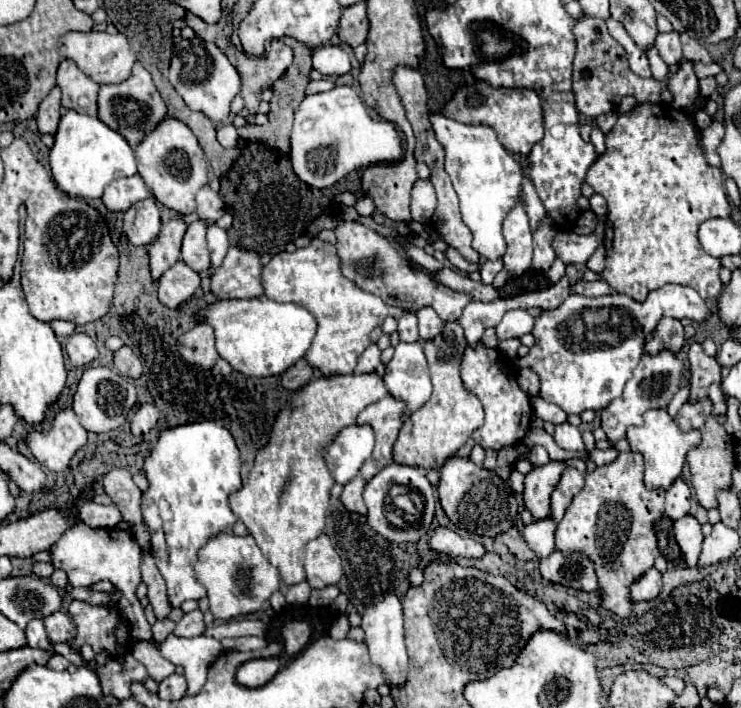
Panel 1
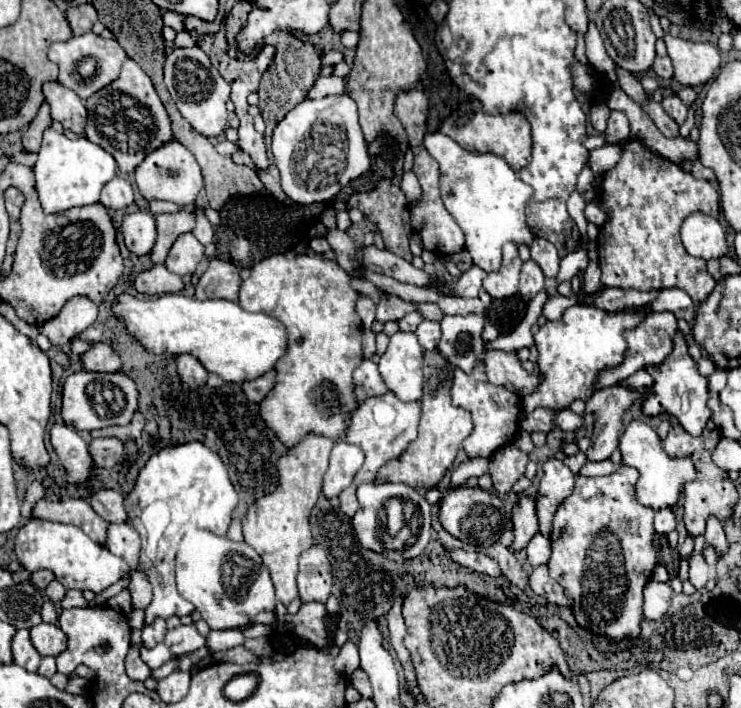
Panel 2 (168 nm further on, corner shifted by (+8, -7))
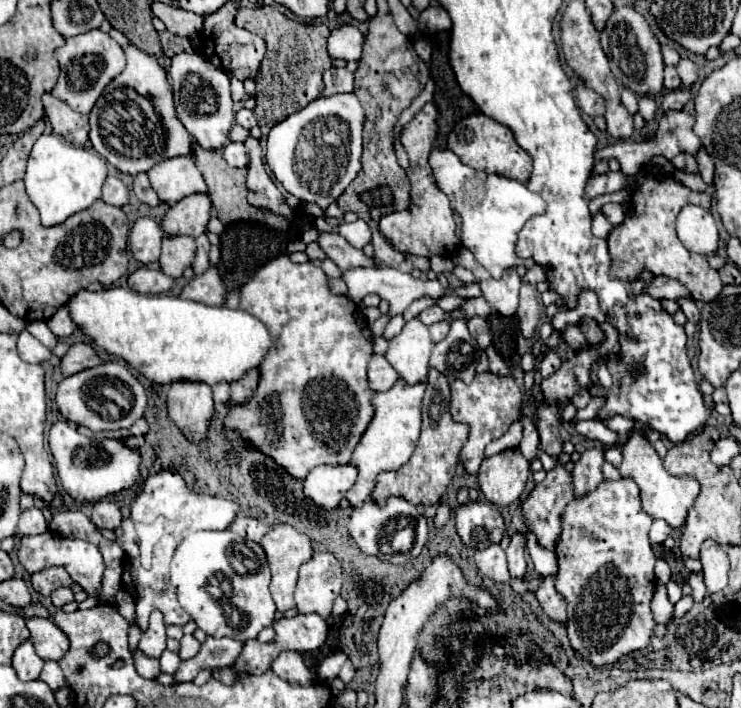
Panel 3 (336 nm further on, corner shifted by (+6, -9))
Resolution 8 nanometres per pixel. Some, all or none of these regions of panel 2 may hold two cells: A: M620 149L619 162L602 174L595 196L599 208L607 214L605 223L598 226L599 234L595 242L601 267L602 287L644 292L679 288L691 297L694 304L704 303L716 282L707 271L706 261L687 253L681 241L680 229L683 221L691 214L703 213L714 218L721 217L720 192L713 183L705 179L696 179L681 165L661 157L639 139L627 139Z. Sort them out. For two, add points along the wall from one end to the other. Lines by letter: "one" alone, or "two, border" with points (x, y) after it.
A: one

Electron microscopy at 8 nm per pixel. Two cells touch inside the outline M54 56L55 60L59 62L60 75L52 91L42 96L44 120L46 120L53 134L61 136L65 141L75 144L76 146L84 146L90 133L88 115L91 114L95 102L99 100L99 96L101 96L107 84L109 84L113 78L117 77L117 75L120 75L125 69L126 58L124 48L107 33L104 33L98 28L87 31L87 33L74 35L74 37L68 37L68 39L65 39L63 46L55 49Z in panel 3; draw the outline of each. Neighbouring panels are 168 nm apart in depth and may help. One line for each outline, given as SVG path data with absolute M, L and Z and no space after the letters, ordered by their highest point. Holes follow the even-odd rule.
M99 28L68 37L63 46L55 49L54 56L59 62L60 75L51 94L65 101L73 111L87 116L91 114L107 84L120 75L126 65L124 48Z
M51 92L42 96L44 120L53 134L76 146L84 146L90 133L87 115L70 109L65 101L53 97Z

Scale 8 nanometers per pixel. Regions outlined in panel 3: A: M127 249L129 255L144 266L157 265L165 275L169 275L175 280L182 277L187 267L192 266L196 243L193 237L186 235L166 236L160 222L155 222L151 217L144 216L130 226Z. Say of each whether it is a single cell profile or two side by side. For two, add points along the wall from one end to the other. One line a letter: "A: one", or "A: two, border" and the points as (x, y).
A: two, border (165, 235), (161, 238), (161, 250), (156, 262), (157, 264)

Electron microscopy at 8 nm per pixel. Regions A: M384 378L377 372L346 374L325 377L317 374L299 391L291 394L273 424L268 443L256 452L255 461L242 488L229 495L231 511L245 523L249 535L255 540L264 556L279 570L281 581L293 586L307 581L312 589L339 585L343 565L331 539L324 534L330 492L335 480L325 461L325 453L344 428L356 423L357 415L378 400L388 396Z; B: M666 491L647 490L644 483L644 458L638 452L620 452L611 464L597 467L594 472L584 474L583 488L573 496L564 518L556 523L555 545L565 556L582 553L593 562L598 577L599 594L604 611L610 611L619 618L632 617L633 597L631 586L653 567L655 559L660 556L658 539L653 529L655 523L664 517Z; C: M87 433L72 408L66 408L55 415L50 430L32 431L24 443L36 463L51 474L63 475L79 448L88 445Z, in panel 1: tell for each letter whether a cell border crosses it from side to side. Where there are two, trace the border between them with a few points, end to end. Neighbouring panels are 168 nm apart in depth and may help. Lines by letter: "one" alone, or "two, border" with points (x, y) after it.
A: two, border (323, 533), (314, 537), (304, 548), (303, 569), (306, 580)
B: one
C: one

